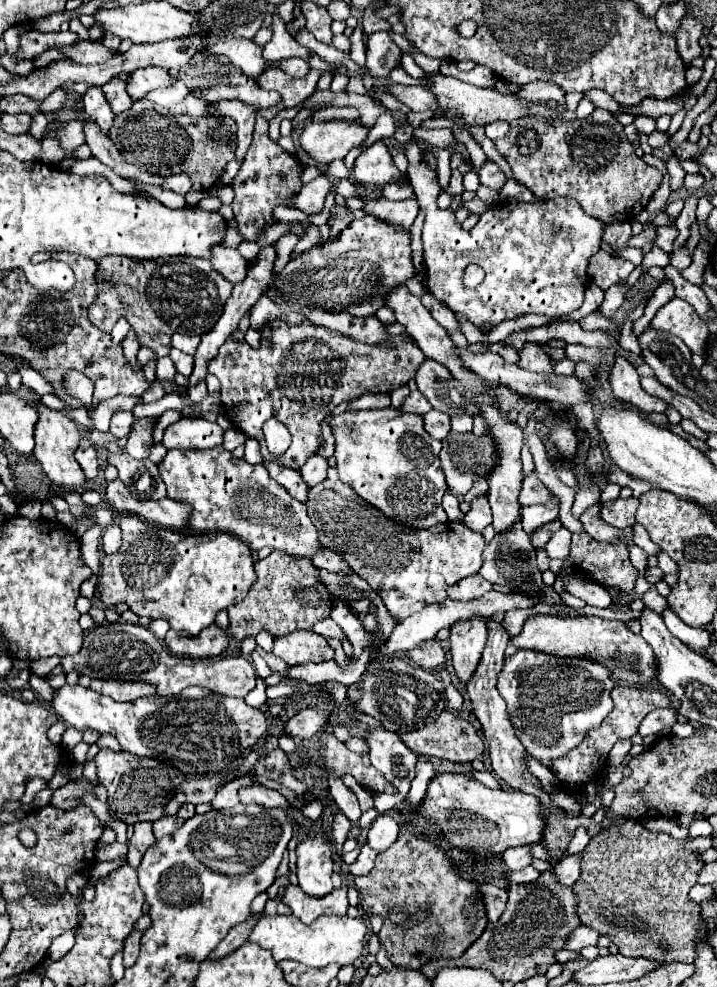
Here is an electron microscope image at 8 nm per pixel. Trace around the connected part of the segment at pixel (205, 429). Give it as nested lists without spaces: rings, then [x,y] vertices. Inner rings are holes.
[[[182,417],[162,437],[166,449],[208,449],[222,443],[222,427],[200,417]]]

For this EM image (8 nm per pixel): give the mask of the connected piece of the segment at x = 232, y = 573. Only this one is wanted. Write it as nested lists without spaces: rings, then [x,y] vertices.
[[[122,515],[118,525],[122,529],[122,547],[116,553],[104,557],[102,573],[98,579],[100,599],[106,607],[124,601],[136,615],[166,619],[174,631],[188,631],[190,635],[198,635],[204,627],[214,623],[218,611],[240,603],[254,585],[256,573],[250,547],[230,533],[176,533],[142,523],[132,515]]]

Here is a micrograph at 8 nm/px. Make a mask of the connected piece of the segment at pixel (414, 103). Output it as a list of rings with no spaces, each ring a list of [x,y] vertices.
[[[390,83],[390,87],[386,87],[386,91],[388,91],[388,95],[396,97],[402,105],[406,105],[410,111],[436,109],[434,95],[424,87],[406,87],[406,85],[398,85],[398,83]]]

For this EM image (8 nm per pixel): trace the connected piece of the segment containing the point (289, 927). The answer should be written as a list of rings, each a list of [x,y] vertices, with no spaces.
[[[262,915],[254,925],[248,941],[272,951],[274,961],[294,959],[308,967],[326,967],[328,963],[350,965],[362,955],[362,947],[366,943],[366,925],[360,919],[336,915],[320,915],[310,925],[304,925],[294,915]]]

